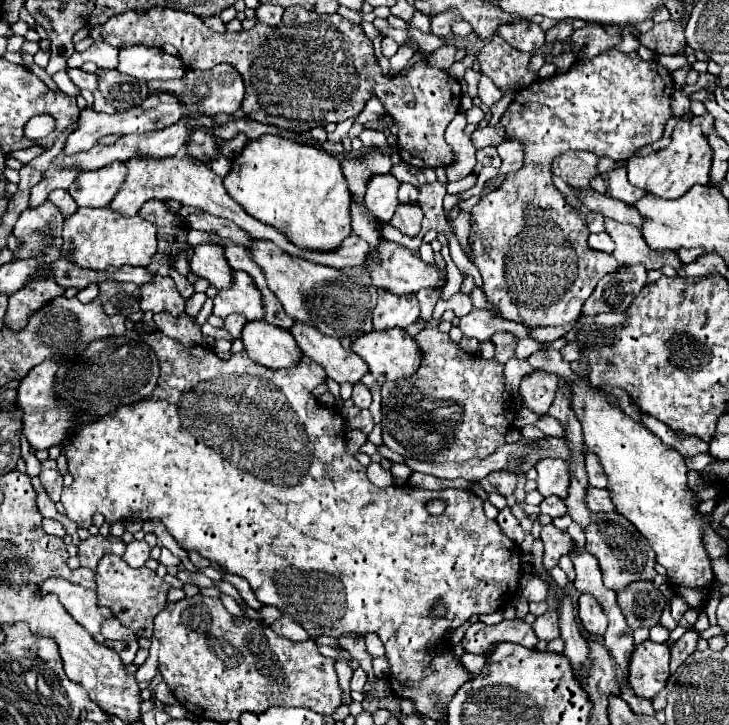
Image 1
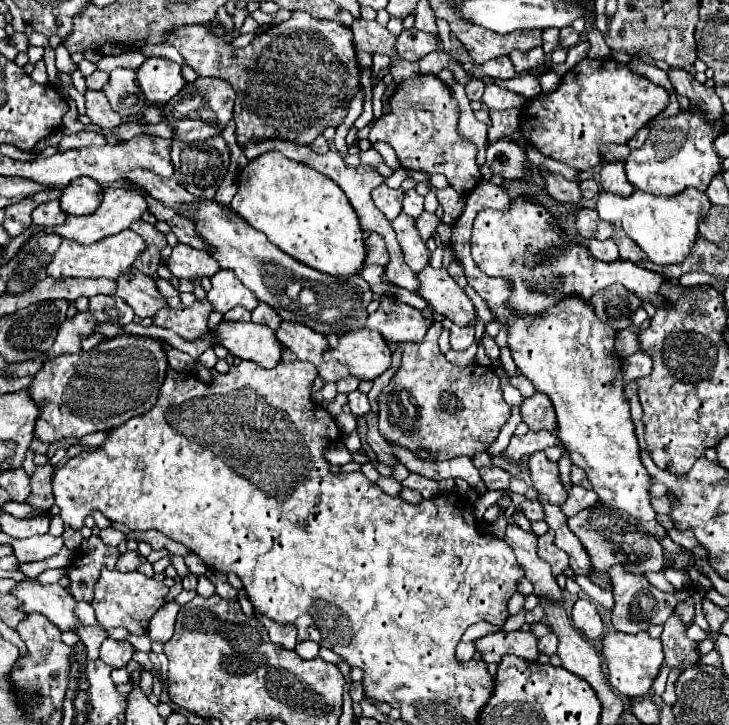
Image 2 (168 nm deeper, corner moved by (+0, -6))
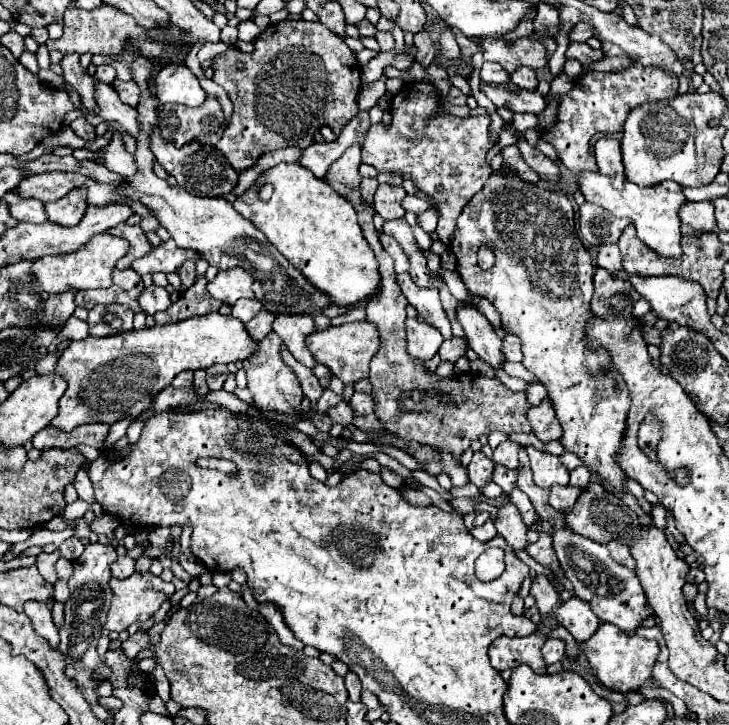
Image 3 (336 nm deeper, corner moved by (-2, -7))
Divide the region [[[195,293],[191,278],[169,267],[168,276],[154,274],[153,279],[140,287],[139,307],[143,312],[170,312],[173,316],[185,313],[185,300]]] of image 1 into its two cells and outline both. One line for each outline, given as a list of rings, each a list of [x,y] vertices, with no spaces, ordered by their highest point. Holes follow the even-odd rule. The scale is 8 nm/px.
[[[169,267],[168,276],[174,281],[174,287],[177,287],[177,291],[179,291],[183,299],[189,299],[193,296],[195,289],[193,289],[191,278],[183,276],[173,267]]]
[[[154,274],[150,282],[140,287],[139,307],[143,312],[170,312],[173,316],[180,316],[185,313],[185,300],[170,276]]]

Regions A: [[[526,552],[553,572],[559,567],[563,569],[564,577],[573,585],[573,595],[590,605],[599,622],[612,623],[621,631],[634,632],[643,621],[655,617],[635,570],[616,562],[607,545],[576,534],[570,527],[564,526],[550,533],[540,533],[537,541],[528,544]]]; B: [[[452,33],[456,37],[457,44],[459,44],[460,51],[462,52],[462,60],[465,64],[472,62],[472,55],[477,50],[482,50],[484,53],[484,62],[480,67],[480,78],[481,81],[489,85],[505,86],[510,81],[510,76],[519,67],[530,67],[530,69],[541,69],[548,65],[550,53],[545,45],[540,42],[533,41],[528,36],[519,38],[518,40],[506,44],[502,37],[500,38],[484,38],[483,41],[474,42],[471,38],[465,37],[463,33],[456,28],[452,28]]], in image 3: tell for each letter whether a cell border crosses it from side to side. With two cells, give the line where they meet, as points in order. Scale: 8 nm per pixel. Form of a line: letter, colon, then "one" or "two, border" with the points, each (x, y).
A: two, border (550, 533), (551, 546), (560, 566)
B: two, border (484, 61), (497, 62), (510, 75)

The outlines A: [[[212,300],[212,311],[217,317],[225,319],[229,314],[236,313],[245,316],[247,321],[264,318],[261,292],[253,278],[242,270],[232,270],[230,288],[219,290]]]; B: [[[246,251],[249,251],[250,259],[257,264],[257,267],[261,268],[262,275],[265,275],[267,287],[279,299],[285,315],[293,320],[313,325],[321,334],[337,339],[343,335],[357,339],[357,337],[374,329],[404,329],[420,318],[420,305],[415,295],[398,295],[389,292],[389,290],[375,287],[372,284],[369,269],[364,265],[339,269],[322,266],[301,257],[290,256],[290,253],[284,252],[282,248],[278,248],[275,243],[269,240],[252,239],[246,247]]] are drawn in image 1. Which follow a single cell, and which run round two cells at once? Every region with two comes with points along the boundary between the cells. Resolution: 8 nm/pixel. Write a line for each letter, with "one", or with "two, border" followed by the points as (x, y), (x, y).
A: one
B: two, border (378, 288), (377, 299), (371, 313), (371, 323), (374, 328)

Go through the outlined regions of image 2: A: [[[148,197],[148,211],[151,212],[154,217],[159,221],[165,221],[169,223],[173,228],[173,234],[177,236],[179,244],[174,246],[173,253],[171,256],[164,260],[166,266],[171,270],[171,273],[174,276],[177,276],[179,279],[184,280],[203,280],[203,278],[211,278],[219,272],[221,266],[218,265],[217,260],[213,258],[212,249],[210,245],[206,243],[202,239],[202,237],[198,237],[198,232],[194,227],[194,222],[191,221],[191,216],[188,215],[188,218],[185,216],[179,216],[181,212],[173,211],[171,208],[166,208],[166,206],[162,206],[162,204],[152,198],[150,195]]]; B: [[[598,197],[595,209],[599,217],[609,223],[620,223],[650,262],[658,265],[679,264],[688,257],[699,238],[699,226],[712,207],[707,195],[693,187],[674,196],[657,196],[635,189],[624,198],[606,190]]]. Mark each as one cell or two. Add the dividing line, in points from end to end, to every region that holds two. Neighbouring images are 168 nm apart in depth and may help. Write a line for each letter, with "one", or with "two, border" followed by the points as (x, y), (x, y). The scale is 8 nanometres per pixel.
A: two, border (179, 243), (186, 243), (195, 248), (211, 252)
B: one

